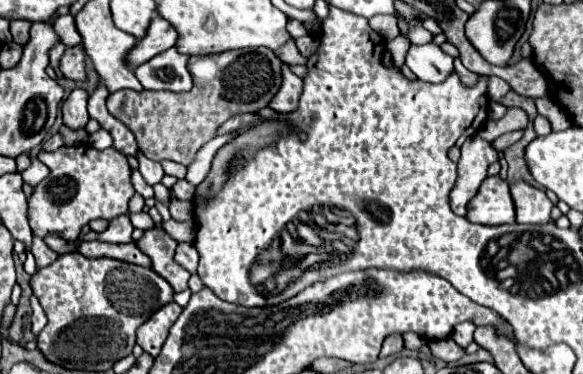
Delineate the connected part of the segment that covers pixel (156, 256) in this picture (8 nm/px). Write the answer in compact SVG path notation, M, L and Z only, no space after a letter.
M161 227L145 231L145 235L137 241L137 247L151 257L153 269L161 277L165 277L171 283L171 287L179 293L179 291L187 289L189 273L173 259L177 245L177 241L173 237L169 237Z

